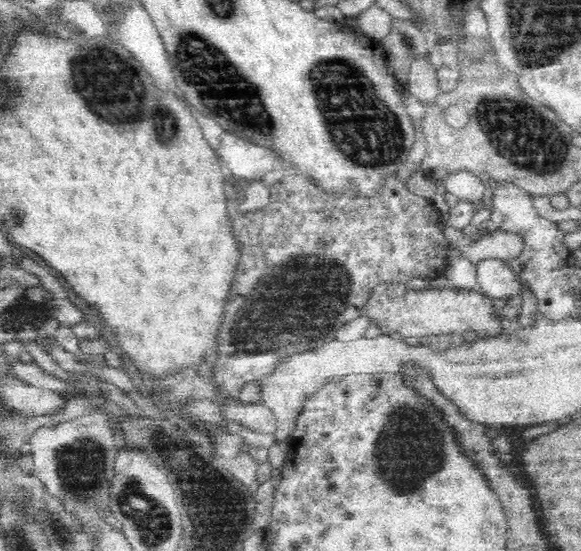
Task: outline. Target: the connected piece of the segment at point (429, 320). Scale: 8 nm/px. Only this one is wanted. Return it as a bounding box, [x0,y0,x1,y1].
[361,283,503,341]

